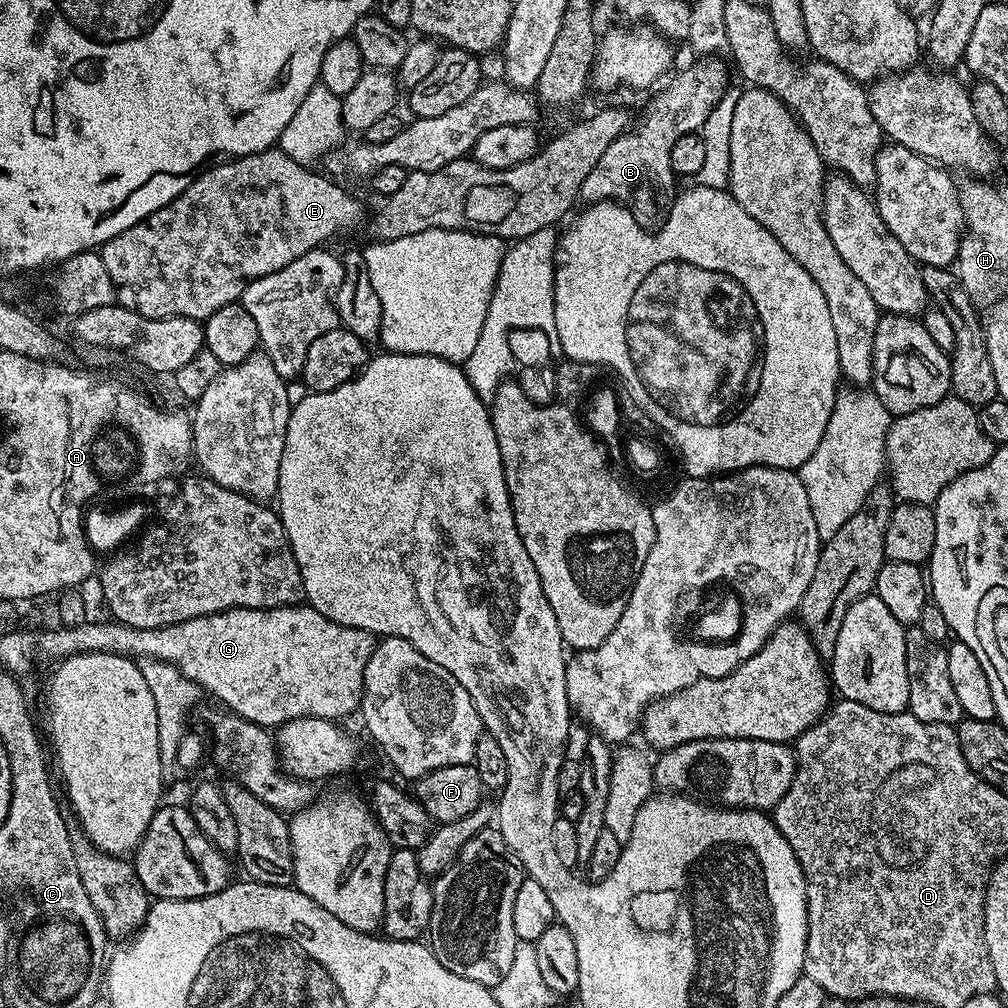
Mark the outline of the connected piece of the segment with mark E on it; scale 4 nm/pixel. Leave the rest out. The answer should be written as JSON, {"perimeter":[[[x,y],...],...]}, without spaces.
{"perimeter":[[[273,146],[268,148],[265,152],[255,152],[249,156],[240,156],[236,160],[228,160],[224,164],[213,164],[210,168],[205,168],[203,172],[197,175],[194,182],[190,182],[190,186],[186,186],[186,190],[182,190],[182,194],[178,194],[178,198],[174,198],[166,206],[162,206],[158,210],[154,210],[154,214],[150,214],[146,218],[142,218],[142,222],[138,222],[134,226],[130,226],[126,230],[122,230],[122,234],[114,234],[114,238],[110,238],[105,244],[100,245],[98,251],[102,258],[102,266],[106,266],[106,274],[110,274],[110,282],[114,282],[116,287],[115,303],[122,305],[124,308],[134,310],[138,314],[142,314],[146,318],[174,318],[175,316],[181,316],[182,318],[190,318],[191,320],[205,321],[210,318],[210,314],[214,314],[214,310],[222,310],[222,306],[227,304],[234,304],[239,301],[239,298],[243,292],[248,289],[250,284],[253,284],[258,278],[266,278],[266,274],[274,274],[278,270],[282,270],[282,266],[290,266],[290,262],[294,262],[294,258],[302,258],[302,254],[306,254],[310,250],[321,247],[331,236],[336,236],[339,232],[352,232],[355,228],[365,227],[366,224],[366,204],[359,200],[356,196],[351,196],[346,189],[340,184],[335,184],[332,180],[327,180],[324,176],[319,176],[316,172],[311,172],[311,167],[294,162],[294,158],[290,158],[290,154],[280,151],[279,147]]]}

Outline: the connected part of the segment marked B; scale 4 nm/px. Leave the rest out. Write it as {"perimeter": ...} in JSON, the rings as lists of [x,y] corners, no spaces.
{"perimeter":[[[700,58],[697,64],[689,66],[685,72],[680,72],[676,77],[673,75],[667,81],[668,85],[653,98],[644,112],[640,121],[633,123],[629,131],[622,133],[610,146],[606,146],[606,154],[598,158],[598,166],[586,174],[586,182],[582,182],[579,199],[584,202],[598,200],[610,200],[630,209],[634,218],[649,230],[660,228],[668,217],[668,211],[672,209],[672,202],[678,195],[678,177],[670,166],[670,150],[678,138],[690,136],[701,131],[700,127],[712,116],[712,111],[720,104],[724,91],[728,88],[729,65],[720,58]]]}

